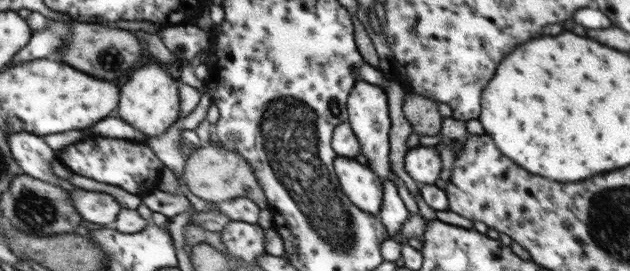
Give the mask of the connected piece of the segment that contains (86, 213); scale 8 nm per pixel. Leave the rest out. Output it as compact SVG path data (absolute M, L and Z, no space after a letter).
M72 188L68 191L69 200L78 209L84 220L100 224L102 227L113 226L122 206L110 194Z

